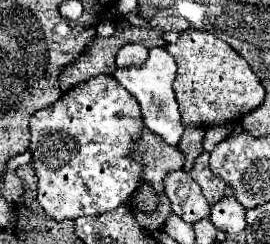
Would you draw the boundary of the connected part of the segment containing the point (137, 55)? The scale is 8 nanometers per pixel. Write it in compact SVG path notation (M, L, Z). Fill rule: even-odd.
M126 44L120 48L116 56L116 66L118 68L128 68L128 66L142 66L148 58L148 48L142 44Z

